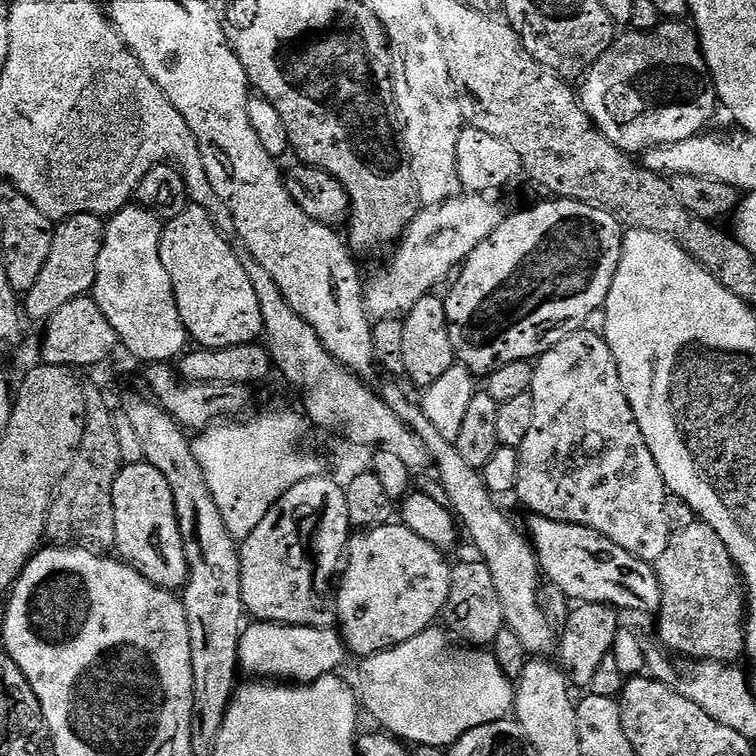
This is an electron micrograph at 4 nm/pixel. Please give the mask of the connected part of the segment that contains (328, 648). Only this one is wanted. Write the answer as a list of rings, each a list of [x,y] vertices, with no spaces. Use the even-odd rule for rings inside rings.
[[[252,622],[240,636],[238,658],[239,671],[249,672],[252,678],[271,678],[276,682],[297,682],[313,684],[323,675],[339,673],[344,659],[350,653],[335,627],[315,628],[314,626],[294,626],[293,624],[273,624]]]

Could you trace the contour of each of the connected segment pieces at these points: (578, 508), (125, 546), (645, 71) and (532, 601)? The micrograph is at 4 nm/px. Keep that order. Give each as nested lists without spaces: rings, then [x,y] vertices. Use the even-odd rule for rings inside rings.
[[[581,330],[562,338],[549,352],[535,361],[532,369],[532,397],[534,398],[534,422],[526,433],[526,442],[519,448],[518,482],[516,483],[515,499],[518,498],[531,513],[538,516],[554,518],[560,522],[581,524],[587,528],[598,530],[610,542],[622,546],[630,554],[649,562],[655,562],[666,550],[670,529],[666,522],[666,498],[670,495],[664,484],[662,474],[658,470],[658,462],[654,462],[654,454],[650,454],[650,446],[646,446],[646,438],[642,438],[642,430],[634,418],[634,410],[630,410],[630,402],[626,398],[626,390],[622,386],[622,378],[618,374],[618,362],[605,342],[603,335],[591,330]]]
[[[146,462],[125,464],[120,469],[118,478],[114,478],[114,534],[115,551],[119,559],[132,565],[138,574],[142,574],[142,578],[169,590],[183,589],[188,583],[186,546],[182,542],[182,530],[178,526],[178,514],[174,510],[174,494],[170,494],[170,482],[166,482],[162,470],[154,470],[154,466]]]
[[[662,22],[653,32],[632,30],[629,33],[629,36],[617,35],[588,69],[582,80],[584,89],[581,87],[578,92],[580,103],[596,123],[597,130],[615,148],[629,154],[643,154],[651,148],[701,135],[707,129],[704,127],[715,118],[716,108],[718,112],[718,97],[695,27],[688,22]]]
[[[388,384],[382,389],[386,406],[402,418],[422,438],[428,451],[428,459],[436,464],[435,475],[446,494],[449,495],[450,507],[459,523],[468,527],[468,536],[477,548],[479,559],[490,566],[490,574],[494,578],[494,586],[498,586],[498,598],[502,601],[502,614],[505,625],[518,634],[522,646],[526,646],[529,654],[536,658],[544,658],[548,651],[558,644],[558,632],[553,620],[548,617],[542,603],[542,573],[540,561],[532,551],[529,539],[508,521],[508,516],[495,504],[493,493],[489,492],[481,469],[470,466],[462,454],[458,454],[453,441],[442,438],[434,428],[430,418],[426,418],[423,408],[415,399],[411,400],[396,384]],[[556,629],[556,632],[555,630]]]

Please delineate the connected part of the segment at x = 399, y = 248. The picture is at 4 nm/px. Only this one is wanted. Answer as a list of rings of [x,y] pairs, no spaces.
[[[461,194],[421,210],[395,245],[392,261],[369,280],[367,277],[364,306],[369,317],[403,317],[418,298],[429,295],[435,289],[432,288],[435,284],[442,283],[444,279],[447,281],[470,253],[504,221],[505,209],[500,209],[492,200],[495,199],[484,194]]]

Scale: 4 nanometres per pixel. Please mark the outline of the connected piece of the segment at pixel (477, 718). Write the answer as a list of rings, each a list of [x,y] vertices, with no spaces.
[[[433,626],[390,650],[363,657],[358,696],[363,711],[365,708],[383,731],[391,732],[396,739],[412,746],[444,750],[478,726],[509,719],[514,708],[514,684],[502,666],[498,666],[491,651],[451,642],[456,643],[443,627]]]

